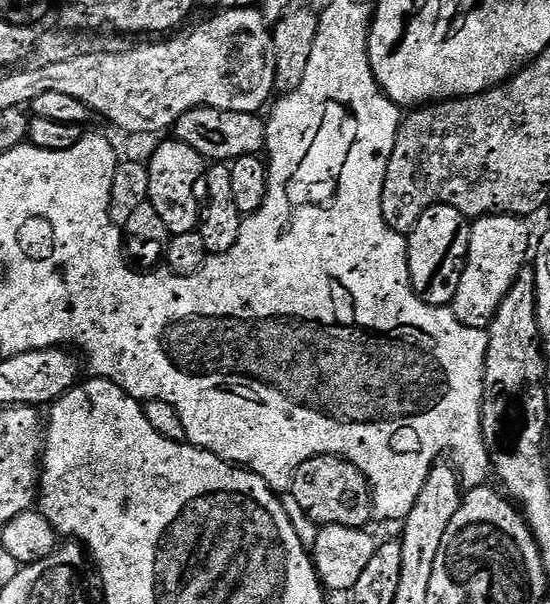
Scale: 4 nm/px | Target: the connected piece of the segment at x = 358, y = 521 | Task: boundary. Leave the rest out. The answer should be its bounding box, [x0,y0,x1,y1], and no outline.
[290,455,372,528]

